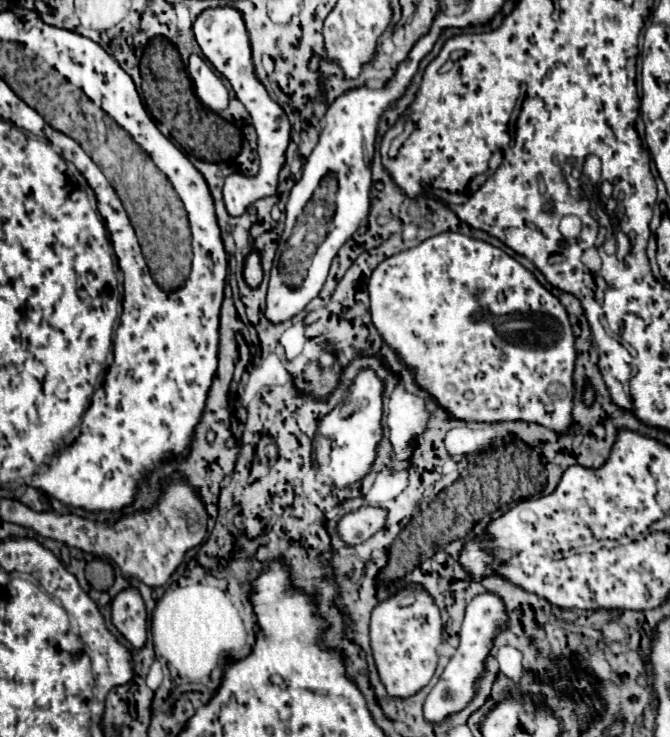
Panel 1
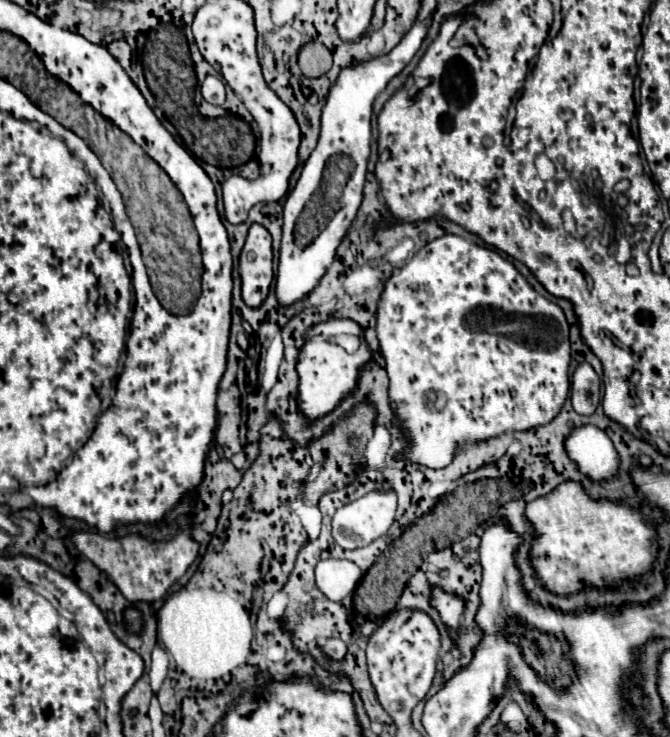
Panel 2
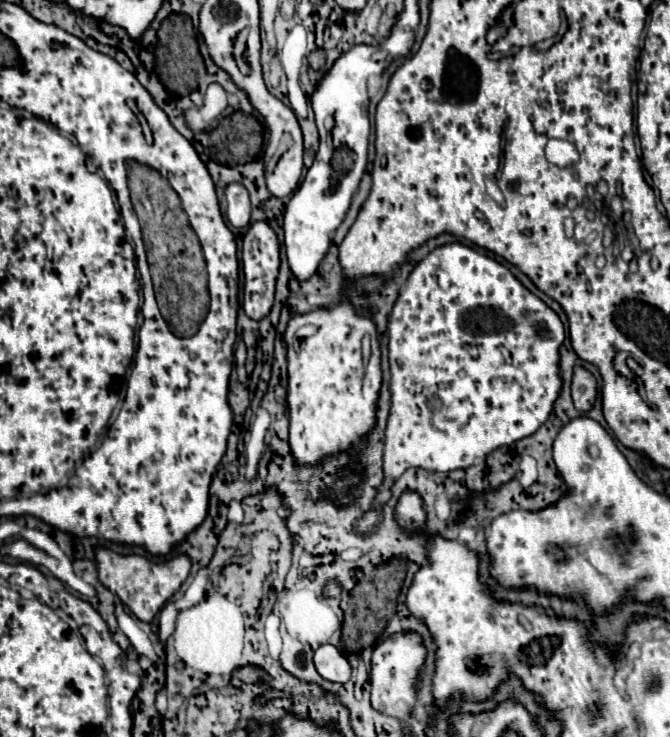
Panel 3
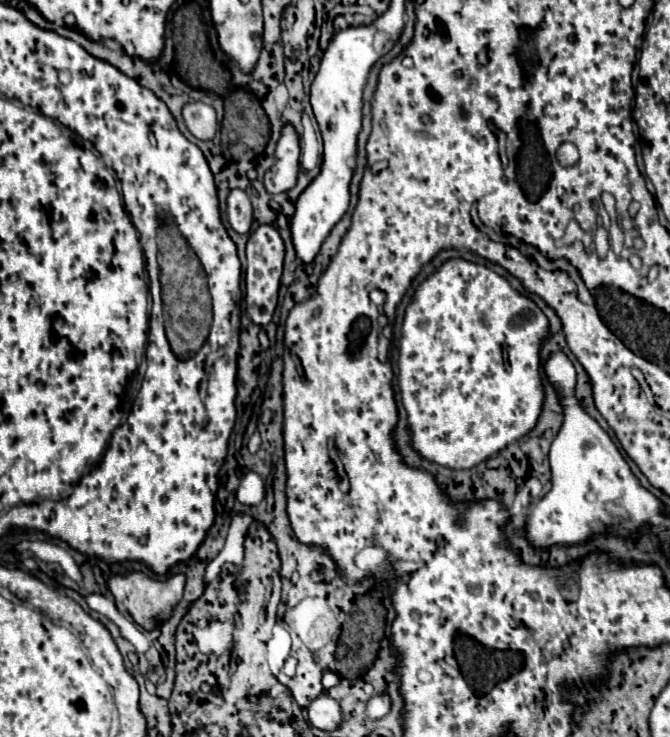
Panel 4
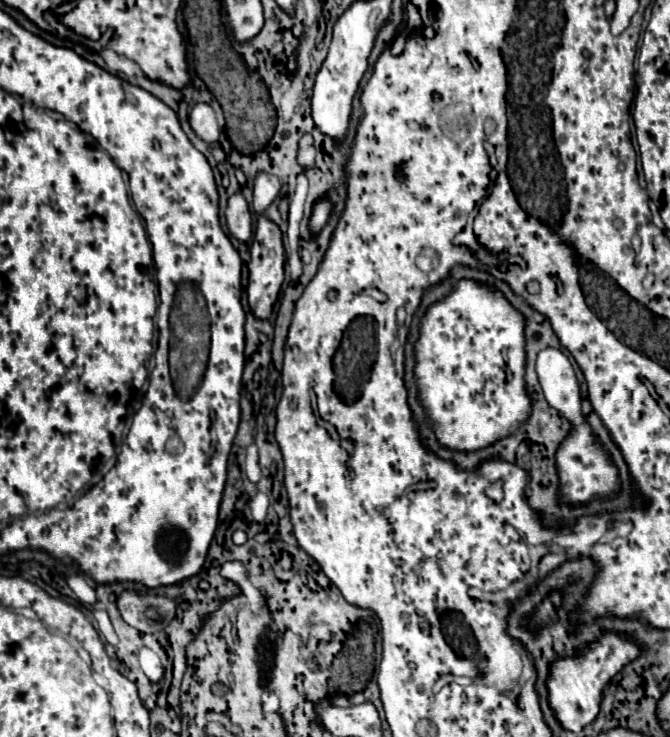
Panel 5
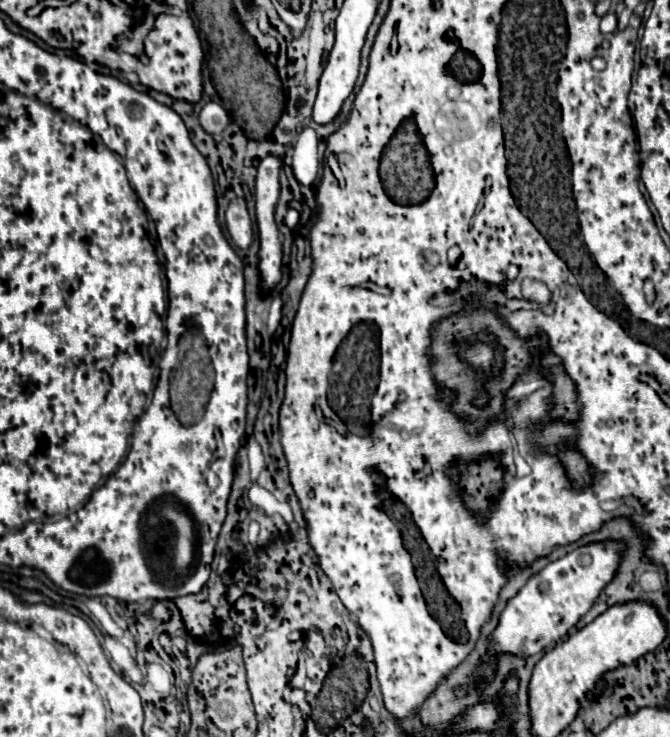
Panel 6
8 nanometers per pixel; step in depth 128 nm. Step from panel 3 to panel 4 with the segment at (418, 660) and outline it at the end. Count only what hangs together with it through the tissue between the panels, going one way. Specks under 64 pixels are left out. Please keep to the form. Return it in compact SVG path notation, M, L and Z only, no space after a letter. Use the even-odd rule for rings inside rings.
M382 692L380 696L374 696L374 698L368 700L366 714L368 714L370 720L378 720L378 718L382 718L382 716L388 714L386 708L390 708L390 698L388 698L386 692Z

